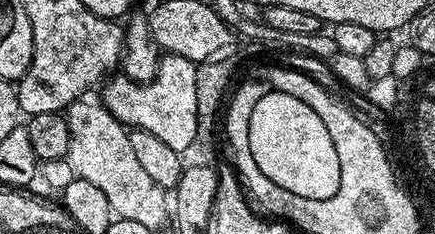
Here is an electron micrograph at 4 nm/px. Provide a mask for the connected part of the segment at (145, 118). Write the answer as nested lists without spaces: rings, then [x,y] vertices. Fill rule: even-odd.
[[[163,54],[160,69],[151,83],[134,83],[125,77],[117,78],[111,78],[101,88],[103,91],[100,99],[127,128],[152,133],[152,137],[160,137],[164,145],[176,149],[179,153],[186,153],[186,150],[196,143],[196,64],[188,61],[188,57]]]

